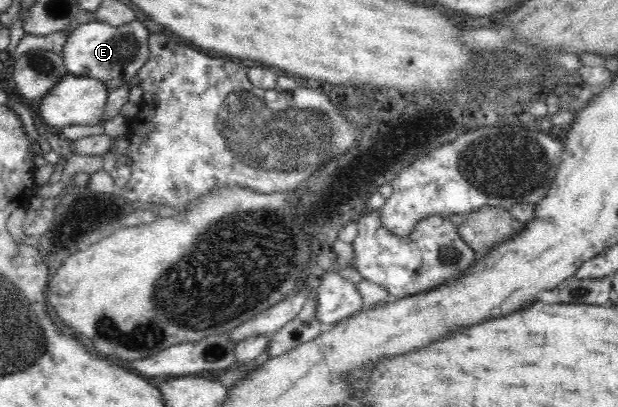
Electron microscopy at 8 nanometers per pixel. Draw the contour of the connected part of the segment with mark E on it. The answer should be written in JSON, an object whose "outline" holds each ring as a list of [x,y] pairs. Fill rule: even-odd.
{"outline":[[[139,20],[121,26],[98,21],[79,25],[63,47],[66,70],[76,77],[91,77],[104,82],[116,79],[130,82],[148,59],[148,31],[148,25],[145,26]]]}

